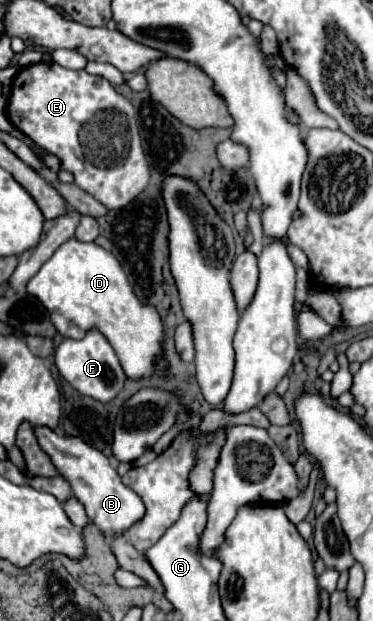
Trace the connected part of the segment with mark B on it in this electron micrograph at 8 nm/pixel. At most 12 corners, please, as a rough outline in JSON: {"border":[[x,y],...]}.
{"border":[[37,426],[41,450],[105,536],[145,506],[101,450]]}

